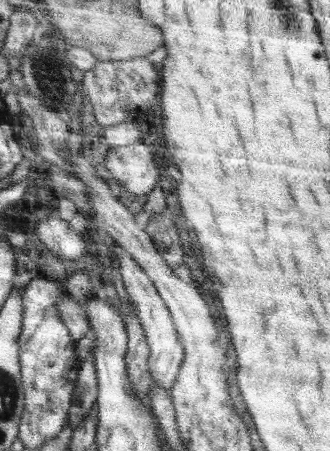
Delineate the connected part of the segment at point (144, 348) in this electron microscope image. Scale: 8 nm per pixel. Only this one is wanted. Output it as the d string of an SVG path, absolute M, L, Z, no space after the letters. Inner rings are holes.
M129 295L127 296L128 296L128 301L132 307L131 311L129 311L127 315L125 315L125 326L128 327L128 334L129 334L129 352L128 352L128 371L130 372L129 379L131 379L132 390L137 390L137 395L139 395L140 400L144 400L148 398L147 394L149 392L149 387L154 382L152 377L149 376L149 370L148 370L148 359L150 356L150 348L148 347L145 333L143 333L143 329L141 329L141 321L139 321L139 318L137 318L137 309L133 307L133 303L131 303L131 299L129 299Z

